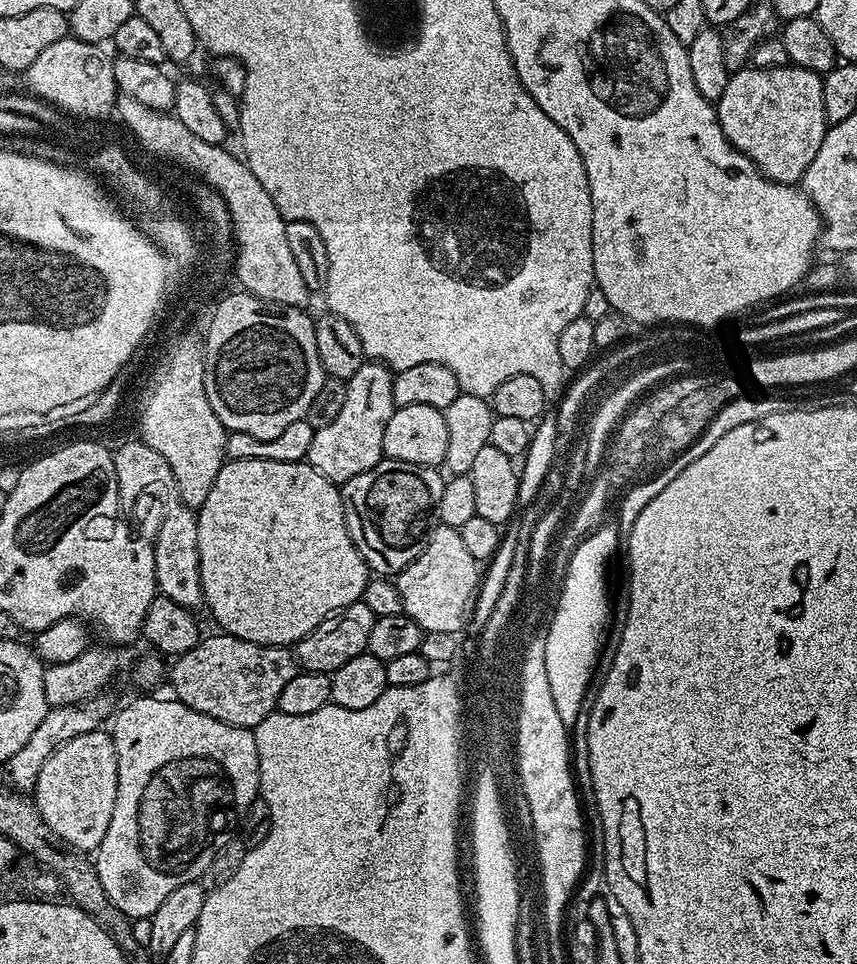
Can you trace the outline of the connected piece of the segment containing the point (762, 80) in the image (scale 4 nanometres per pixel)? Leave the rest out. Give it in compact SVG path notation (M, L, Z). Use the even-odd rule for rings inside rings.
M795 66L739 68L737 72L729 75L726 94L722 94L722 98L715 101L715 106L722 134L726 134L729 142L758 166L762 175L779 184L796 186L803 181L806 170L810 162L814 162L814 154L818 154L818 146L822 146L822 138L830 127L826 118L826 106L822 106L821 73Z

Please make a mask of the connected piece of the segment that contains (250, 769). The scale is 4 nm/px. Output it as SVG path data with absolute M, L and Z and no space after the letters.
M144 694L137 700L132 700L120 713L111 721L110 735L114 742L114 750L118 758L118 798L114 802L114 814L110 817L110 826L106 830L106 838L102 838L99 848L94 853L94 863L98 878L102 878L102 890L133 921L144 917L152 917L166 902L166 897L173 890L178 890L178 886L197 883L203 877L206 866L214 862L214 854L233 835L232 827L237 827L238 821L243 817L248 808L258 799L260 795L260 771L258 770L258 742L256 733L250 728L239 728L230 726L226 722L218 722L218 718L210 718L201 712L190 710L182 701L169 698L169 700L159 700L156 694Z

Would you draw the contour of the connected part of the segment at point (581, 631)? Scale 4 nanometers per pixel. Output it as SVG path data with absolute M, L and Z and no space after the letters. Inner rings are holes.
M608 514L600 527L587 535L571 551L562 578L562 590L558 604L549 621L546 642L546 674L549 675L550 690L554 706L557 707L558 718L562 719L562 724L567 728L573 727L572 724L577 720L579 714L581 717L588 696L586 690L598 658L598 650L608 620L606 570L609 558L618 548L619 538L621 541L619 517Z

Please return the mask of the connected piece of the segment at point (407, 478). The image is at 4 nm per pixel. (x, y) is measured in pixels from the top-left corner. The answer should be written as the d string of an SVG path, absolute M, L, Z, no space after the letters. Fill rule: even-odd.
M385 458L378 466L342 485L344 517L350 538L373 573L399 574L422 554L428 536L438 523L439 500L446 481L438 473L436 468Z

